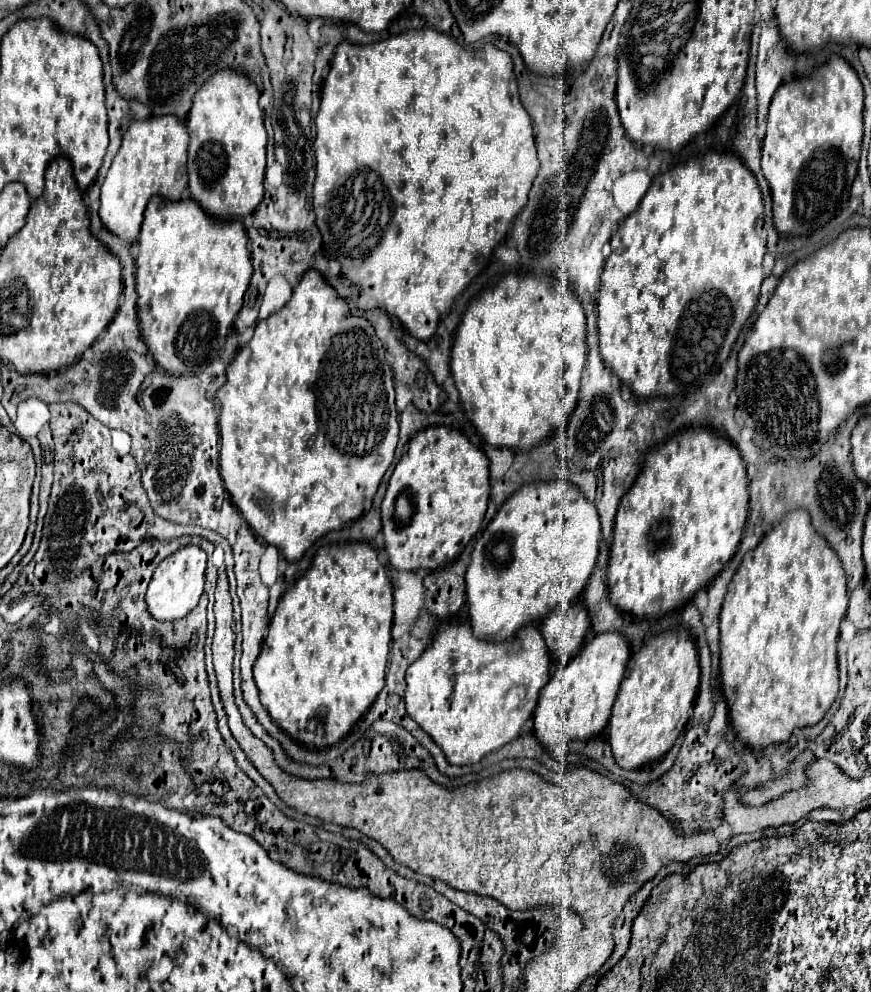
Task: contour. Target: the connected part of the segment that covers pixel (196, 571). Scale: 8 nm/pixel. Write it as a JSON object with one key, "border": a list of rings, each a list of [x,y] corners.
{"border":[[[183,546],[171,556],[167,556],[161,564],[157,564],[155,574],[147,588],[147,606],[149,612],[157,620],[179,620],[187,616],[187,612],[199,602],[199,596],[203,594],[203,582],[205,582],[205,562],[207,554],[199,546]]]}

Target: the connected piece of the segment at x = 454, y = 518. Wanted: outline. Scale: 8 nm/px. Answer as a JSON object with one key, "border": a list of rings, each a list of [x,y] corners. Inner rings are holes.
{"border":[[[429,426],[409,442],[407,454],[397,462],[381,504],[383,536],[391,566],[397,570],[435,570],[465,548],[465,544],[479,530],[489,502],[489,460],[479,446],[475,446],[461,430],[451,426]]]}

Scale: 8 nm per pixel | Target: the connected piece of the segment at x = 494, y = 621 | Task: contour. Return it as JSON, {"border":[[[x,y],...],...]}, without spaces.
{"border":[[[571,482],[523,484],[505,500],[473,544],[465,582],[475,636],[505,642],[523,624],[543,620],[553,606],[573,602],[595,568],[599,542],[601,526],[595,504]]]}

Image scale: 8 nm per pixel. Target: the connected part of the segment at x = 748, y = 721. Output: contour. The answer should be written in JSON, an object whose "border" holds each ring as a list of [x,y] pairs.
{"border":[[[803,508],[787,512],[783,516],[783,520],[771,532],[767,532],[763,536],[763,540],[757,544],[757,548],[743,556],[741,566],[737,568],[735,576],[731,578],[731,582],[727,586],[723,608],[719,614],[719,626],[721,626],[721,676],[719,678],[721,678],[721,690],[723,690],[723,696],[727,702],[727,710],[729,710],[729,720],[735,726],[737,736],[741,736],[743,742],[749,744],[751,748],[765,748],[765,746],[789,740],[793,728],[817,724],[823,718],[823,714],[829,710],[829,706],[833,704],[833,700],[837,696],[837,688],[839,688],[839,678],[837,678],[839,624],[847,610],[847,586],[845,584],[847,584],[847,574],[843,574],[843,564],[839,562],[837,554],[831,550],[827,540],[815,532],[815,528],[811,524],[811,516]]]}

